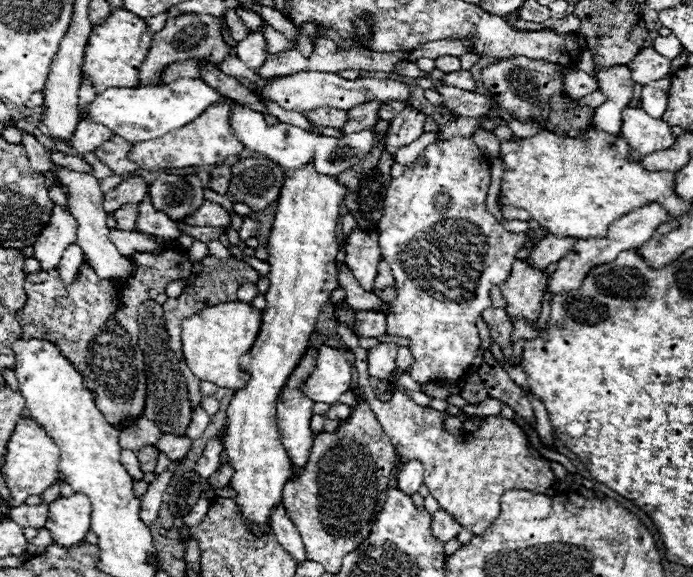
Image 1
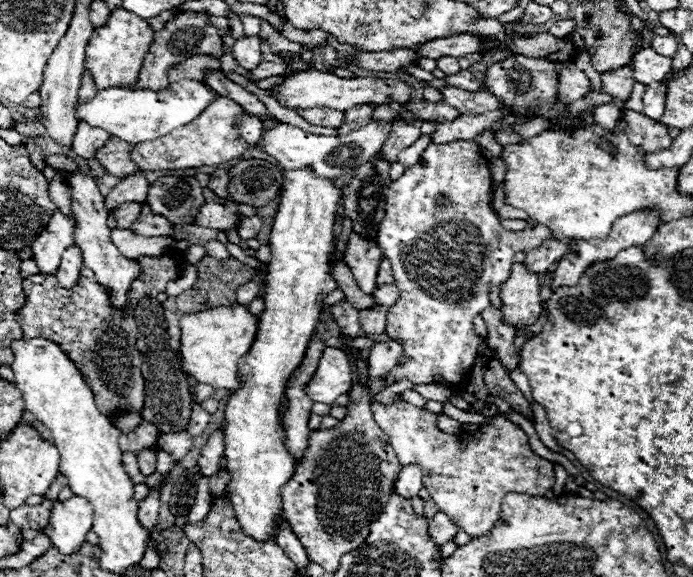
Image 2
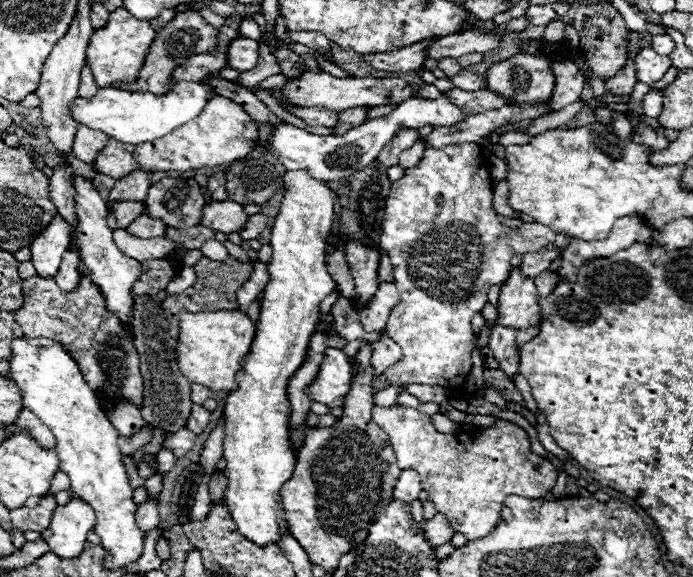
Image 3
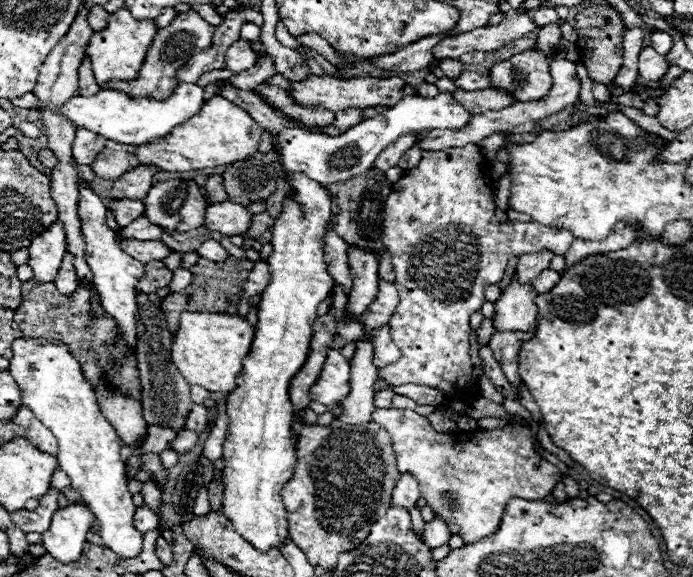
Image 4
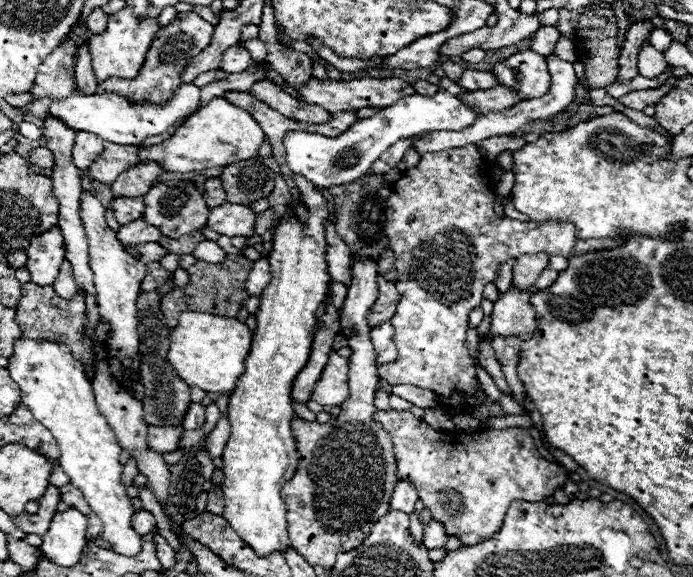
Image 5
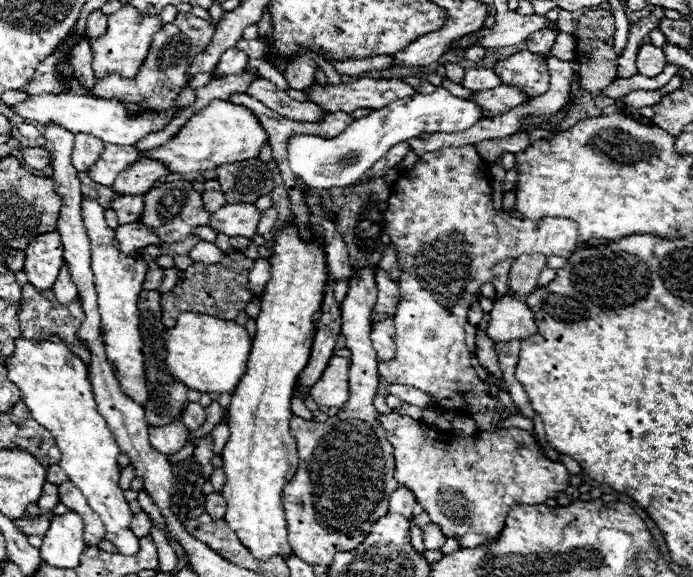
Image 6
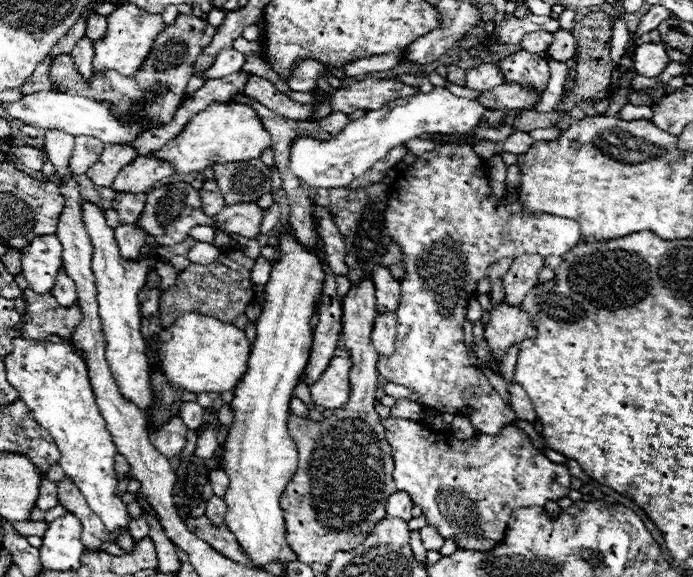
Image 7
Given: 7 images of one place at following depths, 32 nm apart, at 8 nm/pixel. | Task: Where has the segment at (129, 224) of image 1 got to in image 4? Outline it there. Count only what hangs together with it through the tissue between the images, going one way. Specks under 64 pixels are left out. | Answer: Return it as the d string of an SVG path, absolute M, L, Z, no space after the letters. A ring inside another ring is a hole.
M120 200L120 202L110 202L108 206L114 216L116 216L116 222L120 226L128 226L132 220L140 218L144 214L144 202L142 200Z

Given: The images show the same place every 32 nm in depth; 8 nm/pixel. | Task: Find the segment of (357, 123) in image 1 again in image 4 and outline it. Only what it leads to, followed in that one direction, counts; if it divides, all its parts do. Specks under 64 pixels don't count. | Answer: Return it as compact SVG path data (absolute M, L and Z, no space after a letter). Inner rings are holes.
M350 108L350 110L344 110L344 112L338 112L334 122L328 124L328 126L320 126L320 130L328 136L340 136L344 134L348 128L352 128L356 122L360 122L362 116L360 116L360 110L358 108Z

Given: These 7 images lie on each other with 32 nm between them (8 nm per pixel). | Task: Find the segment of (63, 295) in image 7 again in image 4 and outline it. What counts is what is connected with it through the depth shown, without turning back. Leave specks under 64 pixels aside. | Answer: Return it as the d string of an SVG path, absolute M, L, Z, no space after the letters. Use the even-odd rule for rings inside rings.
M68 254L62 258L62 266L60 266L58 276L56 276L54 282L56 282L56 288L62 294L74 294L76 292L78 282L76 282L76 274L74 274L74 262Z

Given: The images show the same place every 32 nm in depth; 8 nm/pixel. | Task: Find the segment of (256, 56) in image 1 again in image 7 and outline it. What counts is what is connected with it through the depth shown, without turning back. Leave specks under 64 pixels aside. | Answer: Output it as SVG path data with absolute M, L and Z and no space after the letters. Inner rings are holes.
M228 48L228 50L222 50L218 56L216 56L216 62L200 72L200 76L204 76L206 80L214 80L214 78L222 78L222 76L228 76L228 74L234 74L234 72L240 72L242 70L242 64L244 64L246 56L234 48Z

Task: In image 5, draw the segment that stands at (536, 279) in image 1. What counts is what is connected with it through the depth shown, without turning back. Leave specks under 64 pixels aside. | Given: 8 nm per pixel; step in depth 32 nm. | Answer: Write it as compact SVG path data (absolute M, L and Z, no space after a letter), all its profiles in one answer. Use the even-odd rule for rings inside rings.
M510 288L494 302L490 336L528 336L536 332L536 312L530 306L532 292Z

